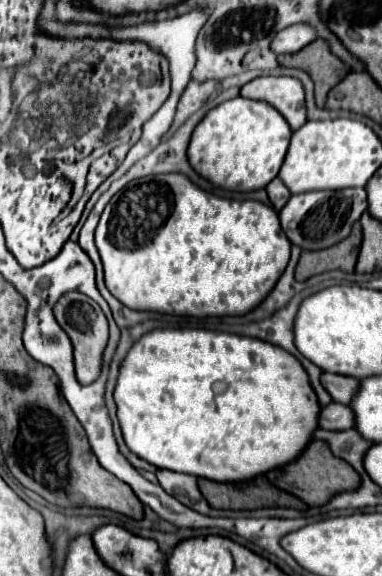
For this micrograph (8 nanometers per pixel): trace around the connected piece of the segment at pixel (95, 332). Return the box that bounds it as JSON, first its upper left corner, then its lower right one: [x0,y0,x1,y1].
[53,291,107,385]

